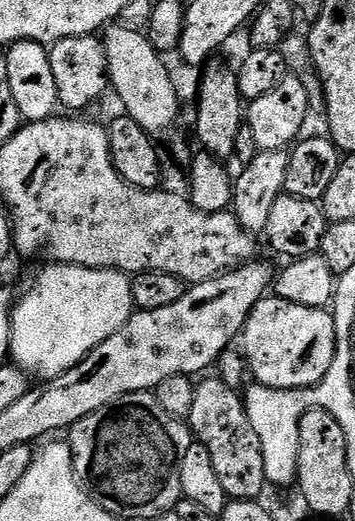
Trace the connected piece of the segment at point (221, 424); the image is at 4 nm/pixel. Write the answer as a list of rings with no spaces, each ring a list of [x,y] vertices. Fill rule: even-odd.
[[[218,376],[203,377],[194,387],[194,399],[188,417],[188,425],[193,437],[212,456],[212,465],[216,467],[216,477],[224,488],[227,499],[248,502],[261,499],[262,489],[267,489],[264,472],[264,452],[260,448],[260,436],[252,429],[248,420],[243,395],[233,390]]]

